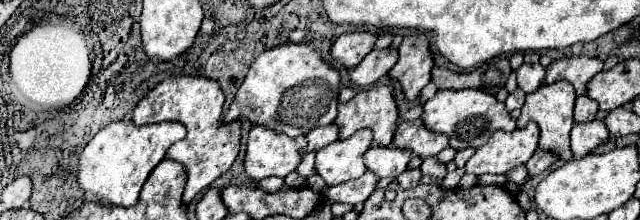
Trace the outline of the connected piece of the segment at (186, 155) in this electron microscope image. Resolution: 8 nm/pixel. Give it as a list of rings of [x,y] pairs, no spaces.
[[[178,75],[158,83],[134,109],[132,121],[136,125],[162,123],[162,121],[180,121],[186,125],[188,135],[182,141],[174,143],[166,155],[182,163],[188,173],[182,197],[184,203],[190,203],[196,193],[208,189],[214,179],[218,179],[222,173],[230,169],[230,165],[238,155],[242,123],[240,121],[224,123],[222,105],[224,105],[224,91],[218,81],[204,75]]]

